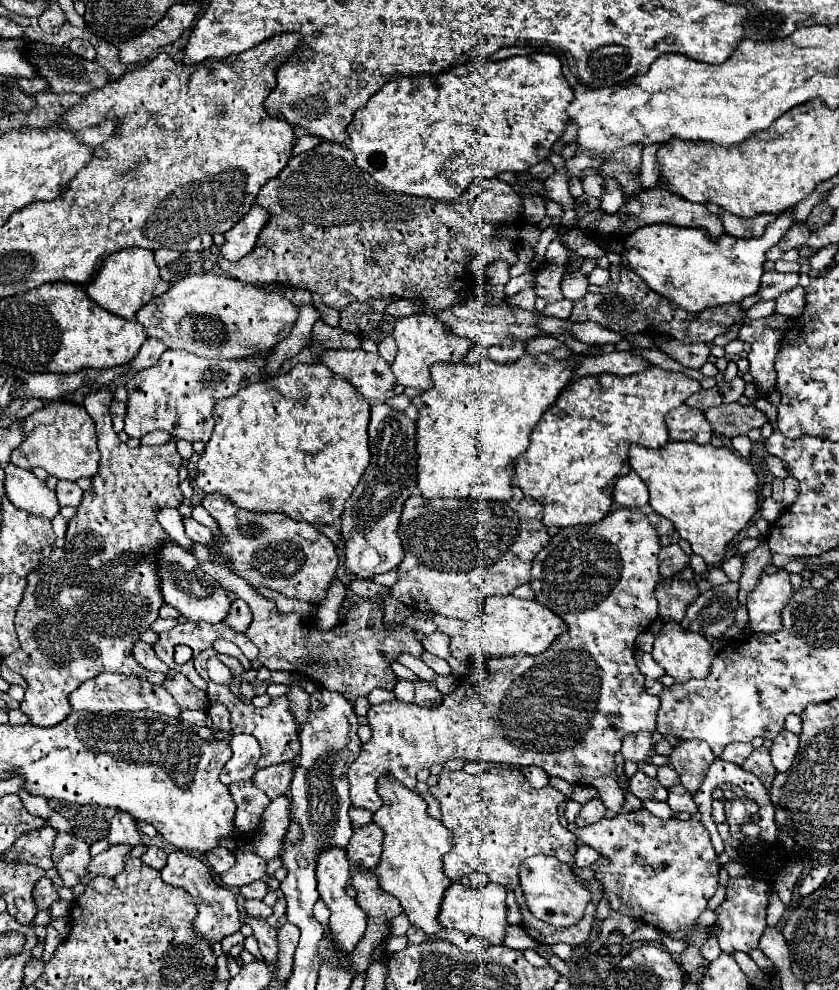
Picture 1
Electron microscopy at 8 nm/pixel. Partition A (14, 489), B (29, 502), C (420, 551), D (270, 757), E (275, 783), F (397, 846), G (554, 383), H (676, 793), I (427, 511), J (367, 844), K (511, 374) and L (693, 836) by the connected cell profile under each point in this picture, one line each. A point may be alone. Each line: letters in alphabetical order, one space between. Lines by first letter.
A B
C I
D
E
F
G K
H
J
L

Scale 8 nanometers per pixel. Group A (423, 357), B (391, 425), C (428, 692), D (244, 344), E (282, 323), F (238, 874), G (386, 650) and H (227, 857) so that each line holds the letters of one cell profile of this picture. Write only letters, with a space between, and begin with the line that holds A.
A
B
C
D E
F
G
H

